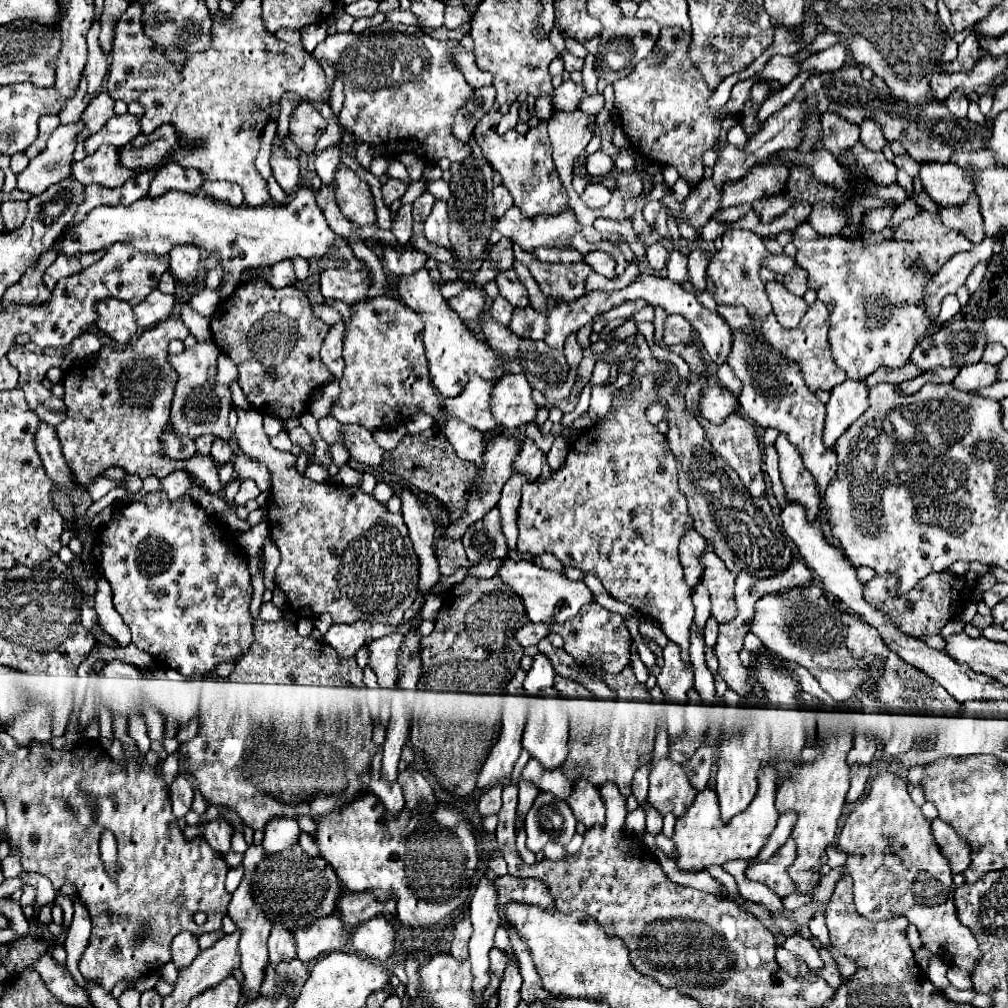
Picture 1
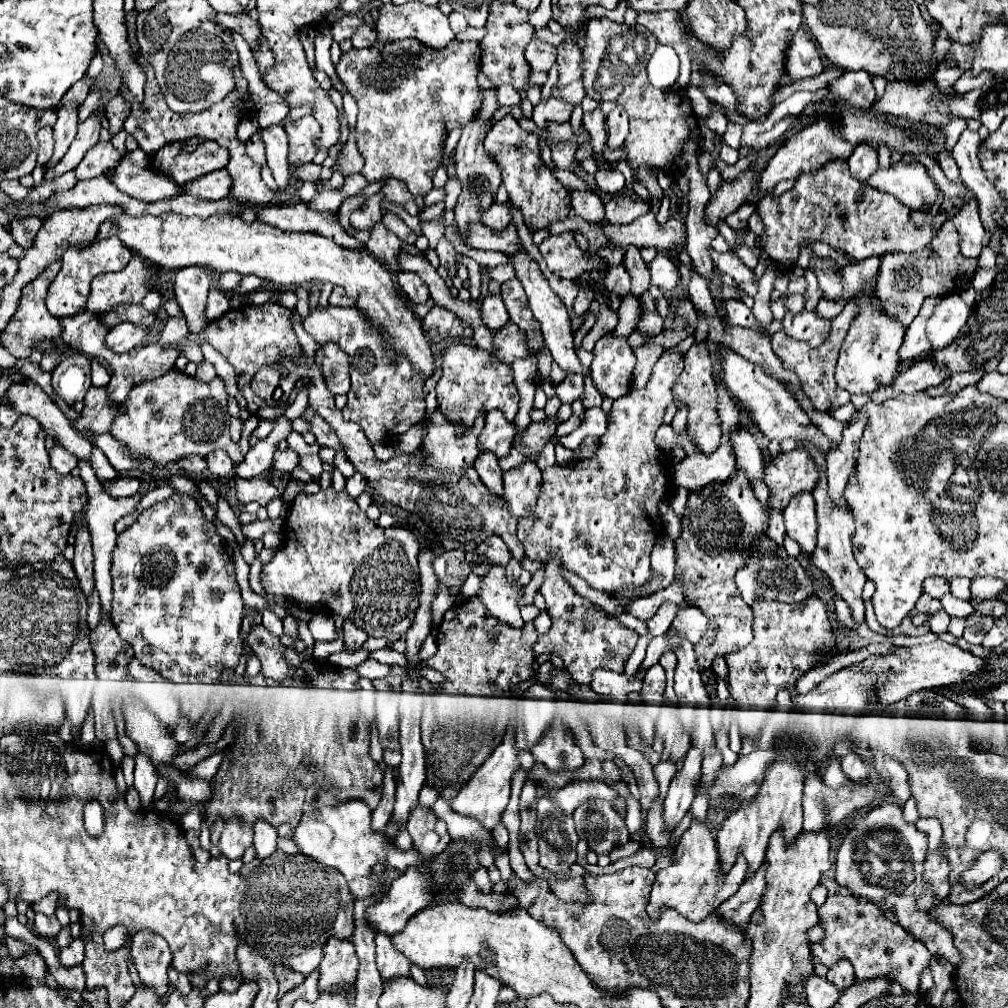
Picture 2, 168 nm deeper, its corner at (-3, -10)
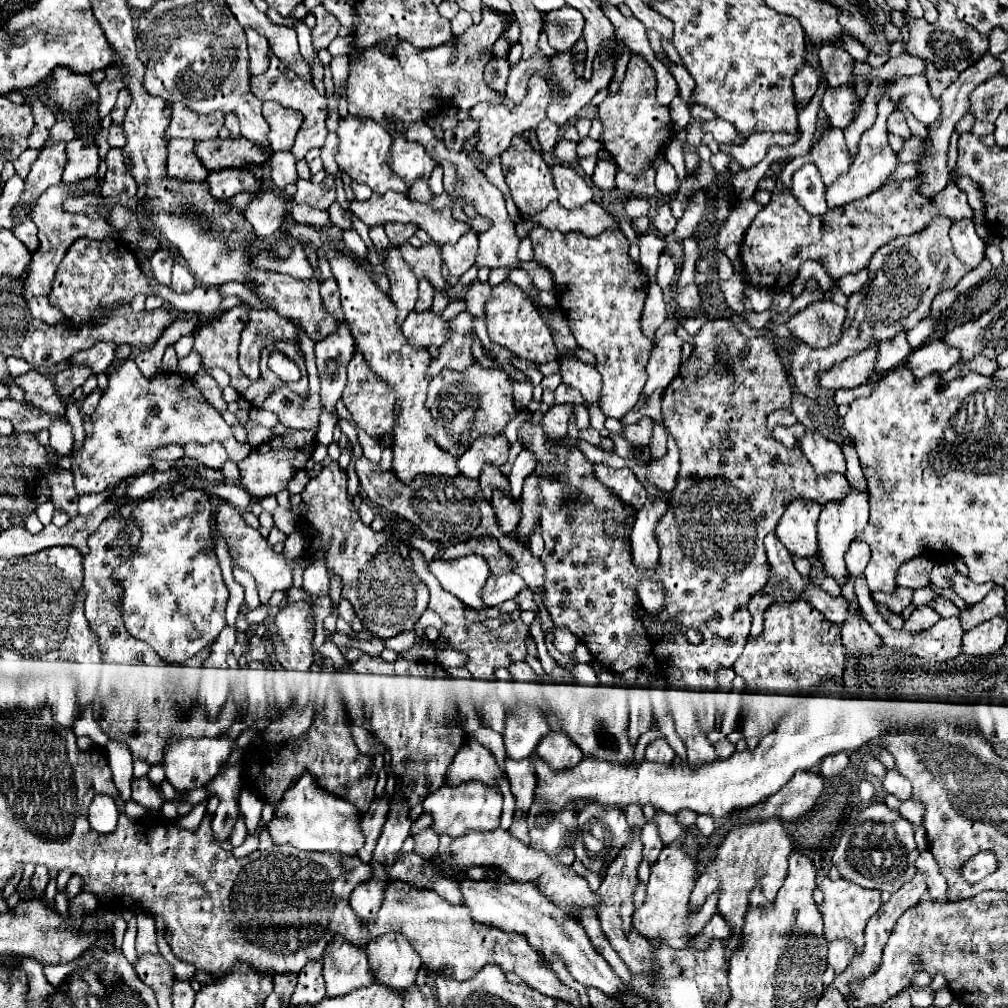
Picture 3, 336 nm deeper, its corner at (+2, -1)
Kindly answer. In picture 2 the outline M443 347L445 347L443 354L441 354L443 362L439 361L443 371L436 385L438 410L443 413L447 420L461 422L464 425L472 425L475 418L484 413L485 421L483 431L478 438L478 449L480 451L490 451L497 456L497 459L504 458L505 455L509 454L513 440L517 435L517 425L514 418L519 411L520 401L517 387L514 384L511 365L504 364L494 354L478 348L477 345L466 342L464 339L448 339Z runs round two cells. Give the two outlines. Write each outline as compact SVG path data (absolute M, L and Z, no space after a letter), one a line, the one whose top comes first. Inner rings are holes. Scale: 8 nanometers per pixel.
M448 339L443 347L443 362L439 361L443 371L436 385L438 410L443 416L449 421L472 425L479 414L497 409L504 414L505 419L514 421L519 411L520 397L511 365L504 364L494 354L464 339Z
M494 409L484 413L484 427L478 438L478 449L490 451L497 459L508 455L517 435L515 421L505 419L500 410Z

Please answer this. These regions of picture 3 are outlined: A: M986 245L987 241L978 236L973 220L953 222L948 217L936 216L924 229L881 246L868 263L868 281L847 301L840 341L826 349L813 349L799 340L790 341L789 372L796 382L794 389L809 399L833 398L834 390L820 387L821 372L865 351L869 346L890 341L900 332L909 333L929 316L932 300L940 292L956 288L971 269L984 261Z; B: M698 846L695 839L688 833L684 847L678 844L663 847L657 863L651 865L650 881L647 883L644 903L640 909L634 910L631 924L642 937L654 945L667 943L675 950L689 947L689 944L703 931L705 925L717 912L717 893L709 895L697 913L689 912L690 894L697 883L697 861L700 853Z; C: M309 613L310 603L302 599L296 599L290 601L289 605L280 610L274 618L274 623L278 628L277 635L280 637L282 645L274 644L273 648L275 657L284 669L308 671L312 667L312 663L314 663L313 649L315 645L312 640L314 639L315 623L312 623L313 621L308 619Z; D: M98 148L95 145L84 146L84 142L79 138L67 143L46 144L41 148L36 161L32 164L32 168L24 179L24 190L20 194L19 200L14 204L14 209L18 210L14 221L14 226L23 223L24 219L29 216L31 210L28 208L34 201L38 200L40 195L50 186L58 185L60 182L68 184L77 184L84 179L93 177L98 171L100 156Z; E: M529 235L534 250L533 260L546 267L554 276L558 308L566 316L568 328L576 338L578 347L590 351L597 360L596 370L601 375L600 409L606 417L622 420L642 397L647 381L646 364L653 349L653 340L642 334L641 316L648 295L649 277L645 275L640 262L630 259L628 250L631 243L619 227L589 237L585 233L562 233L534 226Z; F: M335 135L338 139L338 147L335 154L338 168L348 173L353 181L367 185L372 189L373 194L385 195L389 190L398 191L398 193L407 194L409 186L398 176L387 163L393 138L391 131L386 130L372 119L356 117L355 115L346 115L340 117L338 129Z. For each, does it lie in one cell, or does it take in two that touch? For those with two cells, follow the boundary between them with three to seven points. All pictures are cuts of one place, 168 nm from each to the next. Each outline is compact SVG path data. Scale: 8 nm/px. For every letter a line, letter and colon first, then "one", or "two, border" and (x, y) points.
A: two, border (953, 222), (948, 231), (953, 252), (959, 260), (971, 268)
B: one
C: one
D: two, border (66, 143), (64, 145), (66, 161), (61, 176), (62, 181)
E: one
F: one

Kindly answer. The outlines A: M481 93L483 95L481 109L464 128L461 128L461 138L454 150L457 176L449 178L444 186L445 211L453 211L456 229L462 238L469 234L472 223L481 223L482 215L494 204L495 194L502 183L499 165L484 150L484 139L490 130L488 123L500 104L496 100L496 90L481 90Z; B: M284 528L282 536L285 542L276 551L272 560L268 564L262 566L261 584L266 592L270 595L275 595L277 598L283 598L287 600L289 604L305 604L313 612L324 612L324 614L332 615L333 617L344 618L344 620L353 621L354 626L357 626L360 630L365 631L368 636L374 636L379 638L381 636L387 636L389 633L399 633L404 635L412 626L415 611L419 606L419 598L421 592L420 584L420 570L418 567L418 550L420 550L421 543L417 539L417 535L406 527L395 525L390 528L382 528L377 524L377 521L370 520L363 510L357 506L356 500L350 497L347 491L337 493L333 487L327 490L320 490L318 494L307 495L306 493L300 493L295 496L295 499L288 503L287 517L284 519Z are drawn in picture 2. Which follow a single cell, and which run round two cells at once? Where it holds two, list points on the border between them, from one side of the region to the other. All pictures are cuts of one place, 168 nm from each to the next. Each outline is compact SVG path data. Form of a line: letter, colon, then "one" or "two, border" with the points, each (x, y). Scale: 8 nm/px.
A: two, border (456, 176), (460, 182), (461, 189), (452, 210)
B: one

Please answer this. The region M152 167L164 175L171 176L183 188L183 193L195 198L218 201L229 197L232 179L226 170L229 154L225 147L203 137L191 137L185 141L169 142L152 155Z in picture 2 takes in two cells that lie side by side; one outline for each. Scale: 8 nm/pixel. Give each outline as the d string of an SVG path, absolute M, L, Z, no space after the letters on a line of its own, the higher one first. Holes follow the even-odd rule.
M191 137L185 141L169 142L168 145L157 150L152 155L152 167L164 175L171 176L175 183L184 187L184 183L196 181L204 174L212 173L214 170L226 169L229 163L229 154L225 147L219 146L217 142L203 137Z
M221 169L204 174L204 177L199 177L196 181L184 183L183 193L195 198L218 201L229 197L230 189L232 179L226 169Z

